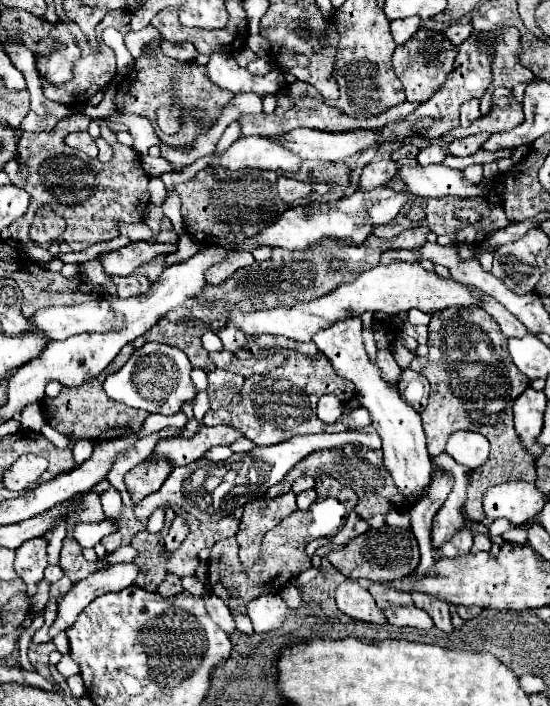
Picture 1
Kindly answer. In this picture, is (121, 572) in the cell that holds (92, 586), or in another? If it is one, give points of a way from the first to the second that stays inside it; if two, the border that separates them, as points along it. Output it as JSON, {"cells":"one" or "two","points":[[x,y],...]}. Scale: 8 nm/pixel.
{"cells":"one","points":[[107,579]]}

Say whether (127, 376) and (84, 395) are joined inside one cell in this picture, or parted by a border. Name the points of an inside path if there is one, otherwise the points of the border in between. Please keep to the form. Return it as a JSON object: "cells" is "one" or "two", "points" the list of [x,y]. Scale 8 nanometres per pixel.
{"cells":"two","points":[[133,350],[133,355],[128,359],[128,362],[120,370],[109,374],[103,384],[107,398],[112,398],[114,403],[126,404],[128,406]]}

